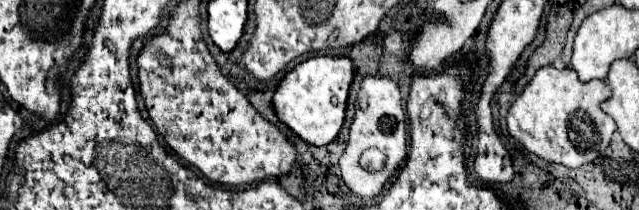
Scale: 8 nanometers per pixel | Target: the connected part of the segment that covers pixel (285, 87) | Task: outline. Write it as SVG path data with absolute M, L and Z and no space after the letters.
M330 56L310 58L306 62L300 62L294 70L290 70L282 78L272 96L272 108L280 122L284 122L306 144L326 146L338 136L344 124L346 100L352 78L354 66L348 58L330 58Z

